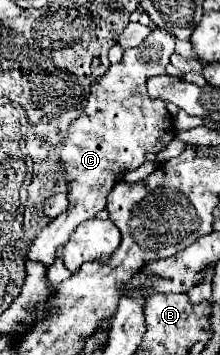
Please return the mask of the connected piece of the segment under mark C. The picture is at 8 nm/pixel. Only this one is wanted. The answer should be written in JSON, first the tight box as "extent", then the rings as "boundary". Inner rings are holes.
{"extent":[27,29,175,265],"boundary":[[[153,29],[151,35],[135,49],[123,53],[121,63],[109,65],[107,73],[91,85],[89,101],[79,119],[75,119],[61,143],[61,171],[69,187],[69,209],[53,219],[35,239],[27,253],[29,259],[51,265],[59,245],[67,243],[73,229],[105,207],[109,189],[129,171],[141,167],[149,153],[163,151],[175,137],[175,127],[163,99],[151,99],[147,79],[165,75],[169,57],[175,51],[175,37],[163,29]]]}

